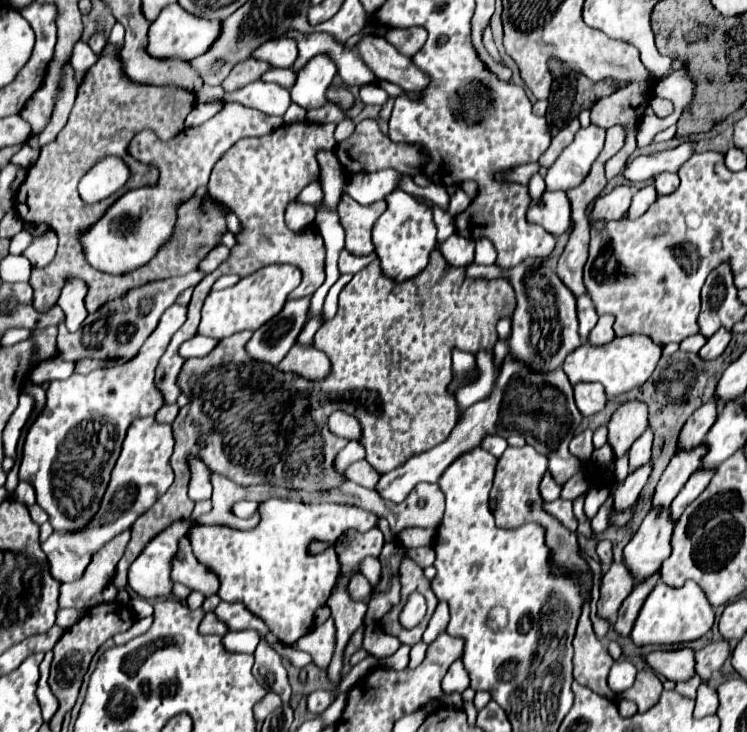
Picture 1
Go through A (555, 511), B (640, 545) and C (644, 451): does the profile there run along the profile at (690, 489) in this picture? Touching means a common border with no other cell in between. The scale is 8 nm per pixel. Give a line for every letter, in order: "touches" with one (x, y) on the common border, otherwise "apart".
A: apart
B: touches (671, 514)
C: apart

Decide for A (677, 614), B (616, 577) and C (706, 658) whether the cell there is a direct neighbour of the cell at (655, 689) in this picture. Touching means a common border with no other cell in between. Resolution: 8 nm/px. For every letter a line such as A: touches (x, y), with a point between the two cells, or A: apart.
A: apart
B: apart
C: apart

